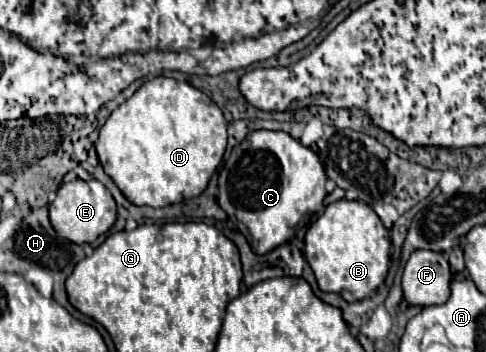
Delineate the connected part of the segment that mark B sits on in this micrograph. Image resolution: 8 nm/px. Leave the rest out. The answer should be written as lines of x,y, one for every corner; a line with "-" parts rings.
337,200
311,223
305,234
305,260
323,292
341,294
347,302
367,298
385,280
391,240
375,210
361,200

